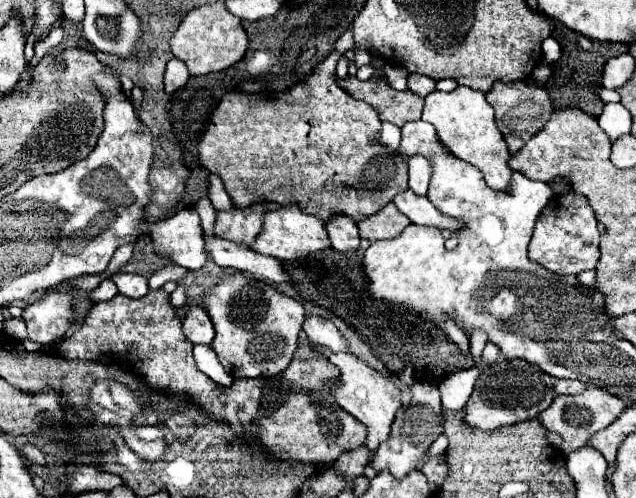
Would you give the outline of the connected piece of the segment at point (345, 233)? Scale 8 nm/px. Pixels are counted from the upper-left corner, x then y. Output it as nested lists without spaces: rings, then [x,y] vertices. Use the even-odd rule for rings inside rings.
[[[332,217],[332,221],[326,223],[326,231],[332,247],[338,251],[358,249],[360,245],[358,227],[356,221],[352,221],[352,217]]]

